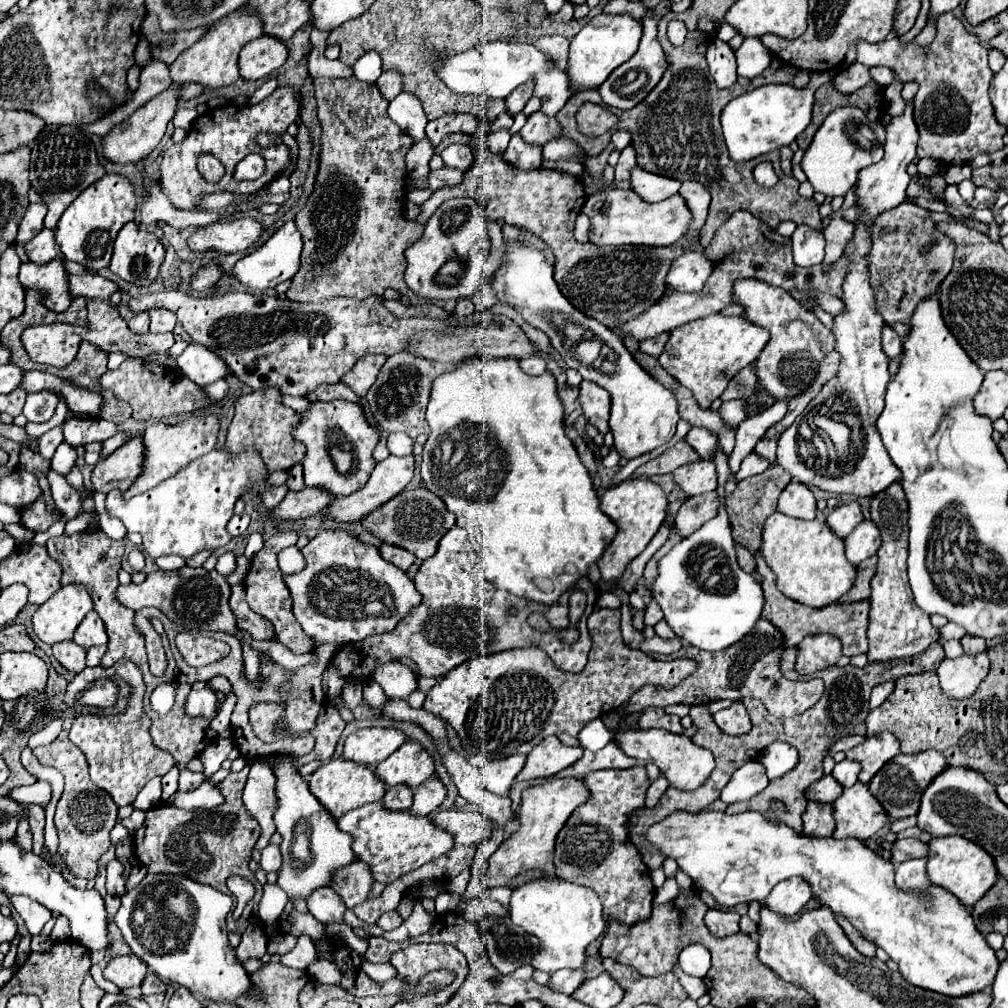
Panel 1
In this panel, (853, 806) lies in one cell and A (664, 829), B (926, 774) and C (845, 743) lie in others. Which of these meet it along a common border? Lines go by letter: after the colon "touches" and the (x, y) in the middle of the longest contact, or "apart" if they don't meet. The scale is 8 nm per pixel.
A: touches (848, 837)
B: touches (879, 802)
C: apart

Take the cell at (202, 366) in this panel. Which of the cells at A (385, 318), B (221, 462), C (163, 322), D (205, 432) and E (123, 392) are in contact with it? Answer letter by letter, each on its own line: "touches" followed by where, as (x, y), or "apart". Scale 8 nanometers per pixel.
A: touches (211, 351)
B: apart
C: apart
D: apart
E: touches (192, 381)

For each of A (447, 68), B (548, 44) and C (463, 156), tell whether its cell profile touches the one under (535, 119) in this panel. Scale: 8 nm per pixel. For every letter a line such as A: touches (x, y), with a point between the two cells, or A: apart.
A: touches (544, 112)
B: apart
C: apart

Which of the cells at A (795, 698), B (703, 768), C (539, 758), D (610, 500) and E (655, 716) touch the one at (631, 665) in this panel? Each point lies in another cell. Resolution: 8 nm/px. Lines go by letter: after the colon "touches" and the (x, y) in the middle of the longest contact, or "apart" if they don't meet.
A: touches (661, 685)
B: touches (608, 712)
C: touches (540, 742)
D: touches (621, 633)
E: apart

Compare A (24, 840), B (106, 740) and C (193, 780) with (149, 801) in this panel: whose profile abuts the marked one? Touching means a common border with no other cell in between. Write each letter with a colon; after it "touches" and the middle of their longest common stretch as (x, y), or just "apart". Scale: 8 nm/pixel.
A: apart
B: touches (144, 785)
C: apart

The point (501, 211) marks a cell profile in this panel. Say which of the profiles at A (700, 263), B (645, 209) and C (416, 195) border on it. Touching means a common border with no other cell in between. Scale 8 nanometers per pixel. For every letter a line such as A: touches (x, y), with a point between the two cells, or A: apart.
A: touches (670, 265)
B: touches (635, 245)
C: touches (426, 199)

